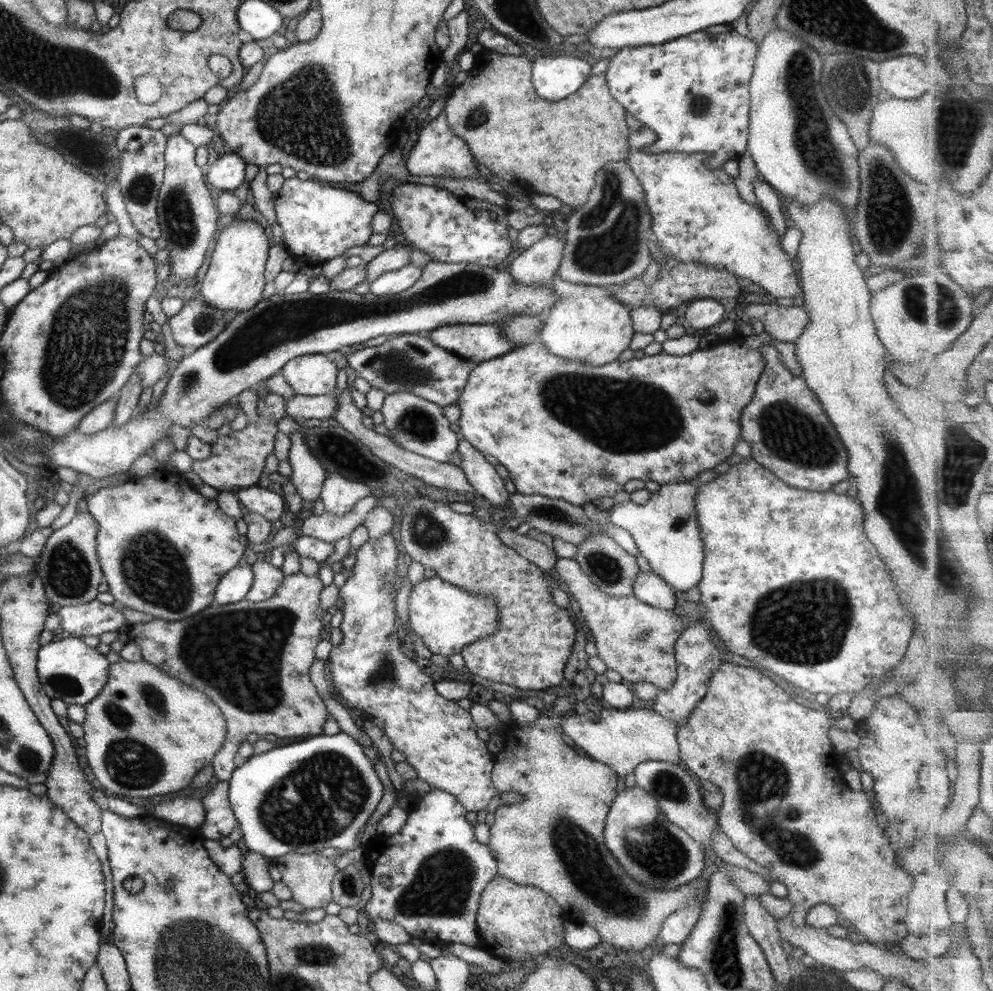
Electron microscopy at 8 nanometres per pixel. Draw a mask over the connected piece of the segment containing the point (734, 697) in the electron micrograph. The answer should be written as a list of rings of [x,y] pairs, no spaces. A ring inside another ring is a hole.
[[[722,662],[709,677],[707,692],[701,700],[697,701],[695,708],[691,709],[685,721],[680,724],[676,730],[676,741],[678,744],[678,757],[680,765],[688,772],[695,774],[700,780],[705,780],[713,784],[721,791],[722,803],[717,812],[717,824],[732,842],[733,846],[742,852],[753,862],[767,868],[769,875],[773,880],[781,882],[787,889],[787,900],[791,902],[791,912],[786,916],[787,922],[793,926],[806,924],[805,915],[808,908],[815,904],[829,904],[835,908],[839,914],[841,923],[848,923],[847,926],[854,926],[854,932],[865,938],[868,943],[883,945],[885,943],[908,942],[908,935],[905,928],[907,898],[911,885],[912,877],[897,864],[894,856],[894,850],[889,847],[887,836],[883,834],[879,820],[873,816],[871,802],[863,791],[853,791],[850,789],[843,778],[843,773],[839,769],[841,763],[840,755],[835,752],[828,737],[828,730],[831,728],[829,718],[836,716],[839,710],[849,706],[849,700],[855,696],[855,693],[839,693],[833,696],[827,702],[827,708],[814,710],[806,708],[791,699],[791,696],[785,690],[775,686],[773,680],[764,676],[761,672],[751,668]]]

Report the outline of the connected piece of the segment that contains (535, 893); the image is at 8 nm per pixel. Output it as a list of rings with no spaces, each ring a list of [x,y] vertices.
[[[499,874],[481,890],[475,914],[483,950],[505,962],[536,960],[541,954],[565,951],[564,921],[562,908],[542,890],[533,886],[519,886]]]

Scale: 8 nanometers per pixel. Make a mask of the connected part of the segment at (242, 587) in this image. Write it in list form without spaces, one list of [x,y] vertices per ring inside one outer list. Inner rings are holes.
[[[235,566],[217,583],[213,592],[213,601],[219,605],[239,602],[253,583],[252,566]]]

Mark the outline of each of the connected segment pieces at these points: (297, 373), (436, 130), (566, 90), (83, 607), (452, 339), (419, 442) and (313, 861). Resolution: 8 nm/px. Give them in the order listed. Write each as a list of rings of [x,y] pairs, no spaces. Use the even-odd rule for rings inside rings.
[[[310,354],[287,361],[281,374],[297,395],[329,395],[335,392],[337,369],[331,356]]]
[[[443,106],[439,111],[439,116],[431,119],[431,122],[419,132],[416,142],[407,156],[405,166],[407,166],[406,170],[413,176],[441,176],[445,178],[469,178],[471,180],[480,174],[473,161],[465,141],[449,130]]]
[[[543,54],[533,60],[530,82],[539,98],[557,102],[576,92],[591,75],[591,68],[575,56]]]
[[[97,599],[77,606],[55,607],[55,613],[61,618],[63,631],[79,638],[118,631],[125,622],[121,612]]]
[[[497,324],[447,325],[428,331],[427,337],[437,347],[475,364],[513,349]]]
[[[393,392],[385,395],[381,408],[385,430],[391,434],[391,442],[409,452],[447,463],[451,452],[456,452],[459,436],[456,428],[445,418],[443,407],[423,400],[411,392]]]
[[[320,852],[307,854],[287,853],[271,860],[271,864],[281,874],[281,882],[291,891],[291,899],[303,907],[303,910],[323,908],[331,902],[331,882],[337,868],[333,864],[333,858],[327,858]]]

